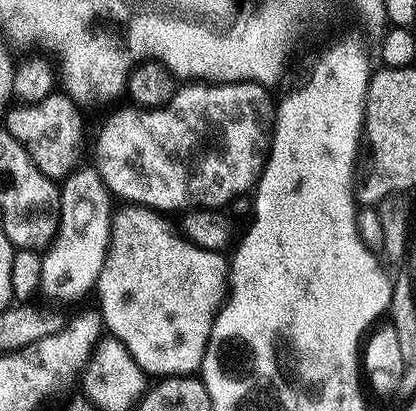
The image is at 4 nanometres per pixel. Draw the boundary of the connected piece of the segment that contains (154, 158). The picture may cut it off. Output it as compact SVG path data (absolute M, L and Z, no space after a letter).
M187 81L176 90L173 98L164 107L136 107L126 105L115 111L107 119L107 128L103 131L103 140L99 143L99 160L97 166L105 181L107 190L116 200L126 201L131 205L149 207L153 211L168 213L179 211L186 213L192 209L223 209L234 195L243 195L252 190L259 182L259 174L263 171L263 163L267 159L269 136L273 126L273 99L262 83L208 83L206 81Z

